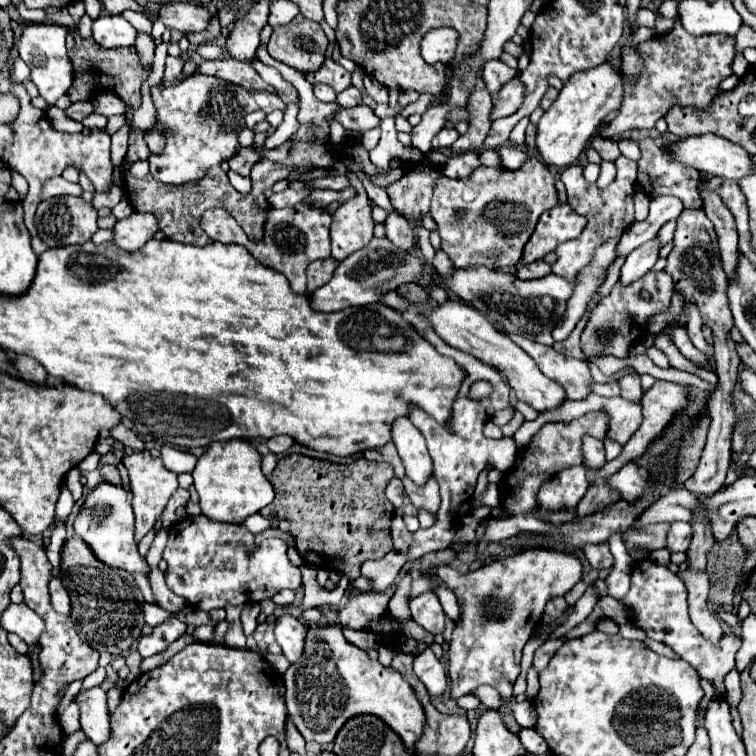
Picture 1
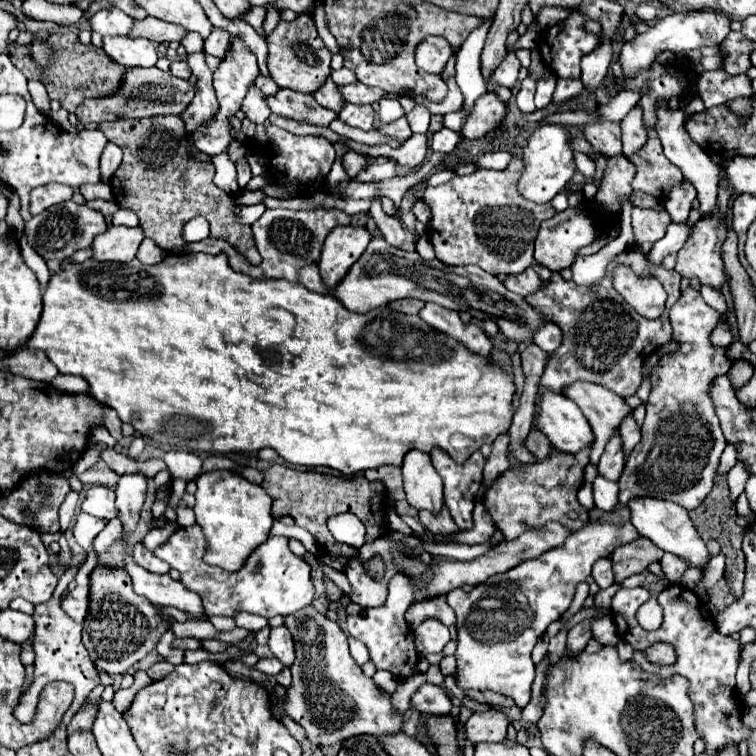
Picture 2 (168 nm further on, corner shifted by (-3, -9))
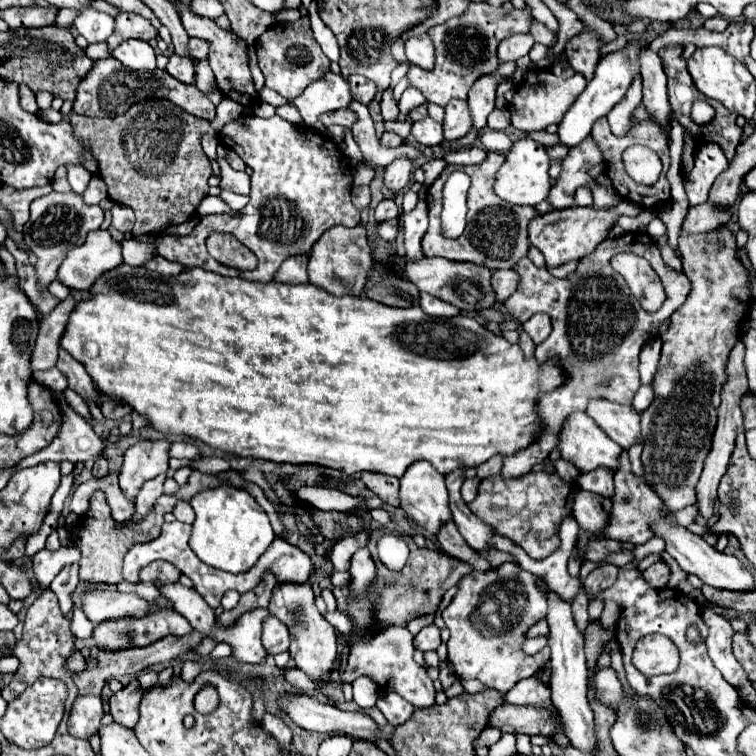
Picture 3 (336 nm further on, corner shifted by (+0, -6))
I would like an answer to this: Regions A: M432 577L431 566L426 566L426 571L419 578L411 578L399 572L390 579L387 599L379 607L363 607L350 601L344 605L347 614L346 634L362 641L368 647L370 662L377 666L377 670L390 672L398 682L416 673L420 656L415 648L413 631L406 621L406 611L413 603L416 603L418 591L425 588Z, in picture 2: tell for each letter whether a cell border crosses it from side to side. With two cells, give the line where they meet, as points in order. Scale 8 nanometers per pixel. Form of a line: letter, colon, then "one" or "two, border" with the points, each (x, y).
A: one

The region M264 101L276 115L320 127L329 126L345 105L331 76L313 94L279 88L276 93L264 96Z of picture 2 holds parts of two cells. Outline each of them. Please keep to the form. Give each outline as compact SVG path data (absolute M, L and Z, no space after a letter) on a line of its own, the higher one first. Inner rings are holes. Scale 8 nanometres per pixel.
M327 77L325 83L322 83L321 87L314 91L312 96L315 98L315 102L318 105L322 105L333 112L338 114L342 111L345 102L338 91L338 85L334 83L332 77Z
M279 88L276 93L264 96L264 101L272 113L295 121L327 127L338 117L333 112L315 102L312 94Z

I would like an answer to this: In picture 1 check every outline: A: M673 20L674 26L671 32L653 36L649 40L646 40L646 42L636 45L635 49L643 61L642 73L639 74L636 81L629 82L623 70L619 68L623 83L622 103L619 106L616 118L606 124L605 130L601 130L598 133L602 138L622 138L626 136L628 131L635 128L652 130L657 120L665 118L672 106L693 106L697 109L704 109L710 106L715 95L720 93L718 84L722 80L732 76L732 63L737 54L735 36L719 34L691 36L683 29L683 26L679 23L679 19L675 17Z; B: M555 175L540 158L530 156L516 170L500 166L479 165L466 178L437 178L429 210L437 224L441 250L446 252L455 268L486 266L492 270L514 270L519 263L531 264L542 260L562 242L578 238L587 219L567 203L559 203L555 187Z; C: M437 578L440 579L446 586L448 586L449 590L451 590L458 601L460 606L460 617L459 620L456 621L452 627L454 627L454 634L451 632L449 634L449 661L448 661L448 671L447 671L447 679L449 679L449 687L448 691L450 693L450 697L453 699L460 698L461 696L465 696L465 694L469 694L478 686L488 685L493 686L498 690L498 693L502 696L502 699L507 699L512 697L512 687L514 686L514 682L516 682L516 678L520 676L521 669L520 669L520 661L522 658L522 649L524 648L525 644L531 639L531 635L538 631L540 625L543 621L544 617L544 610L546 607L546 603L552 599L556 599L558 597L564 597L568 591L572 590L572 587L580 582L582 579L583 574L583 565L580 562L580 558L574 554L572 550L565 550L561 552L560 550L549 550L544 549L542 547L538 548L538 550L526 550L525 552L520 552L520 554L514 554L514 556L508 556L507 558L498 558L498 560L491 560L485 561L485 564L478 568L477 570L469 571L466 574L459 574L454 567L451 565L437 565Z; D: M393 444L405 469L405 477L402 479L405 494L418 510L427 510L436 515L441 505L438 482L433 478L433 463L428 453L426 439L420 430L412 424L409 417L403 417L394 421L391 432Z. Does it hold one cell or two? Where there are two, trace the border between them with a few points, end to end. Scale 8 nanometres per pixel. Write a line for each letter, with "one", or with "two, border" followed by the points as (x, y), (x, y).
A: one
B: two, border (559, 203), (546, 209), (536, 220), (532, 233), (524, 245), (520, 258), (521, 262)
C: one
D: two, border (405, 477), (414, 484), (421, 486), (432, 477)

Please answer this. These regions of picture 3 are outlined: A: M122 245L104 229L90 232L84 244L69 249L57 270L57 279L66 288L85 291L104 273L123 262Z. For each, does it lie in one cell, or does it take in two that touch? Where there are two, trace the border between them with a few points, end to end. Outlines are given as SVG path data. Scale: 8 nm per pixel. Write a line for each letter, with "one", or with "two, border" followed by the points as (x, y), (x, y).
A: one

